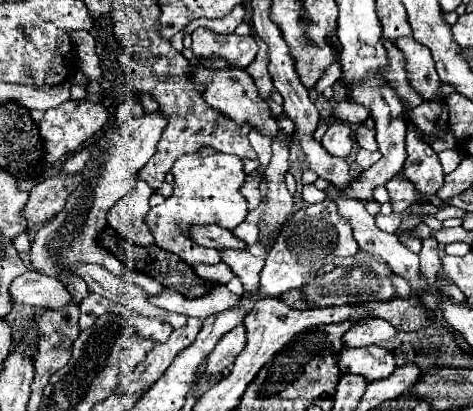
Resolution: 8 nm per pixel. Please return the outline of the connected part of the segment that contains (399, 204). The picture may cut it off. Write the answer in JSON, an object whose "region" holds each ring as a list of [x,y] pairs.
{"region":[[[394,177],[392,181],[388,181],[386,189],[390,193],[390,203],[392,203],[394,213],[402,213],[412,203],[416,203],[416,199],[420,197],[420,193],[414,189],[414,185],[402,177]]]}

